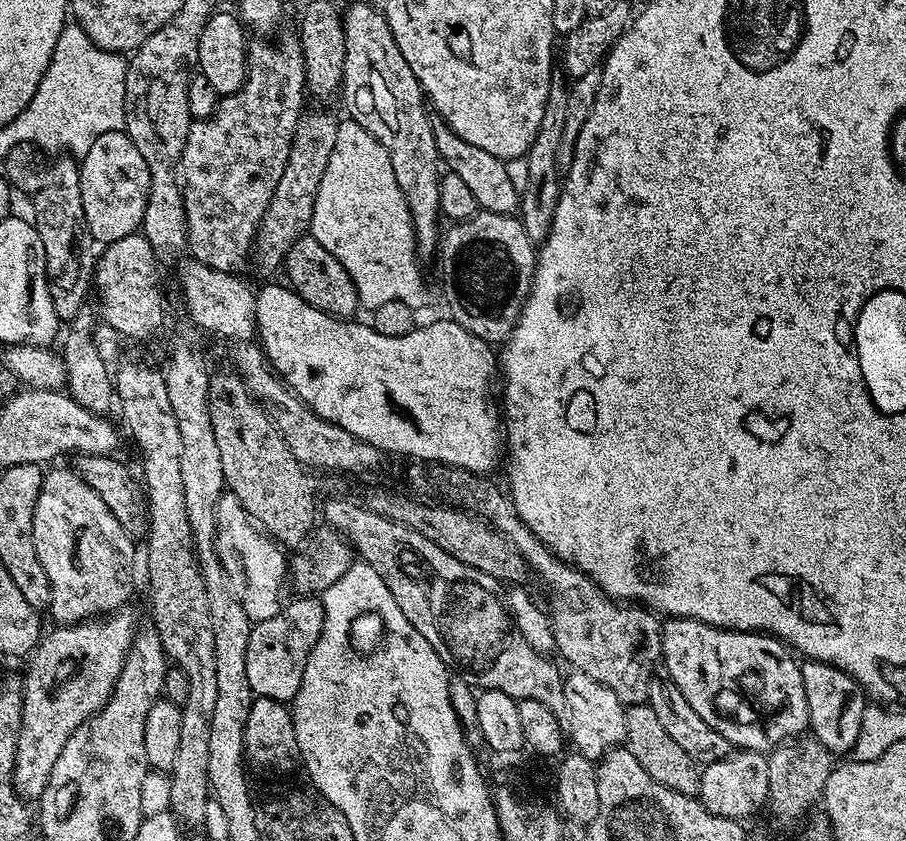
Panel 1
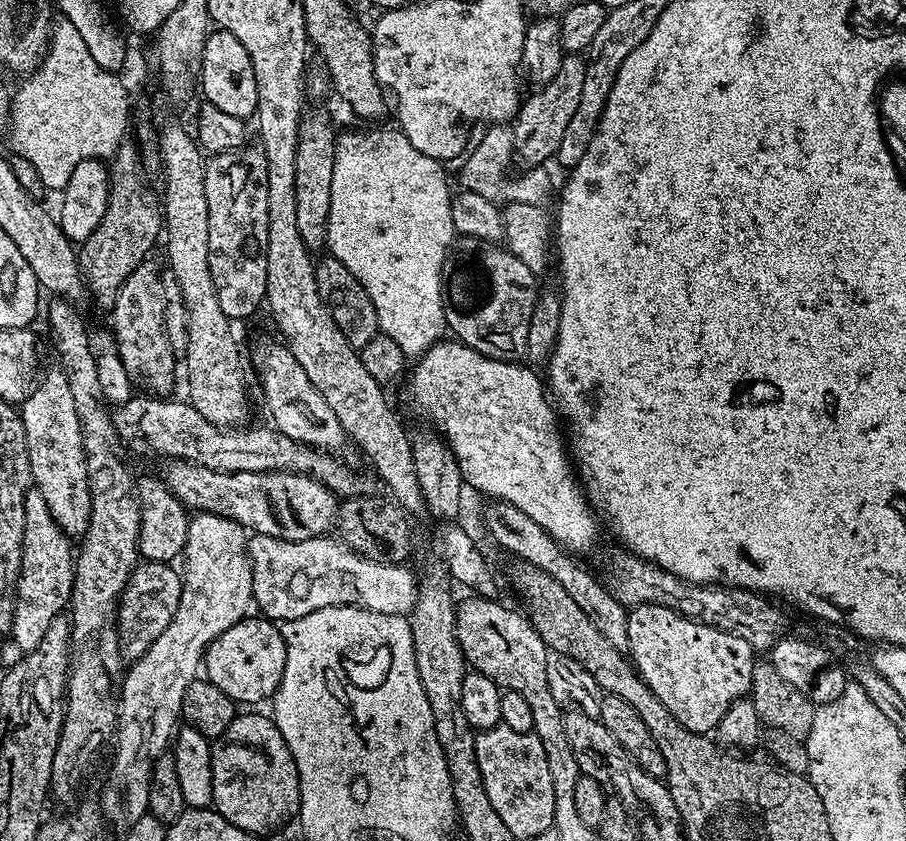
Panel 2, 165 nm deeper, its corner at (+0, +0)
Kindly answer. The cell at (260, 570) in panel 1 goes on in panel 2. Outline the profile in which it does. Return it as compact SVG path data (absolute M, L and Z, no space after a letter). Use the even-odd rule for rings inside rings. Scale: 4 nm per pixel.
M331 535L290 542L269 536L248 537L252 563L252 599L259 615L273 622L297 620L314 610L355 604L391 616L407 617L416 604L417 577L408 566L383 564L359 556Z

